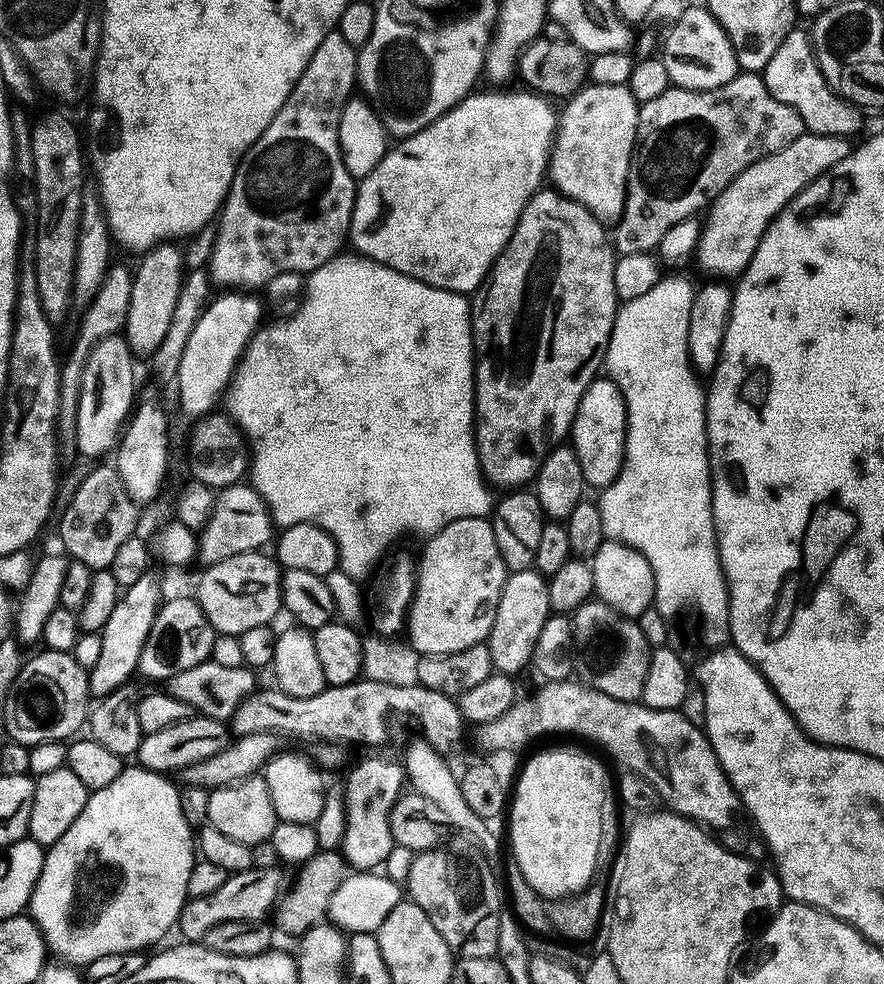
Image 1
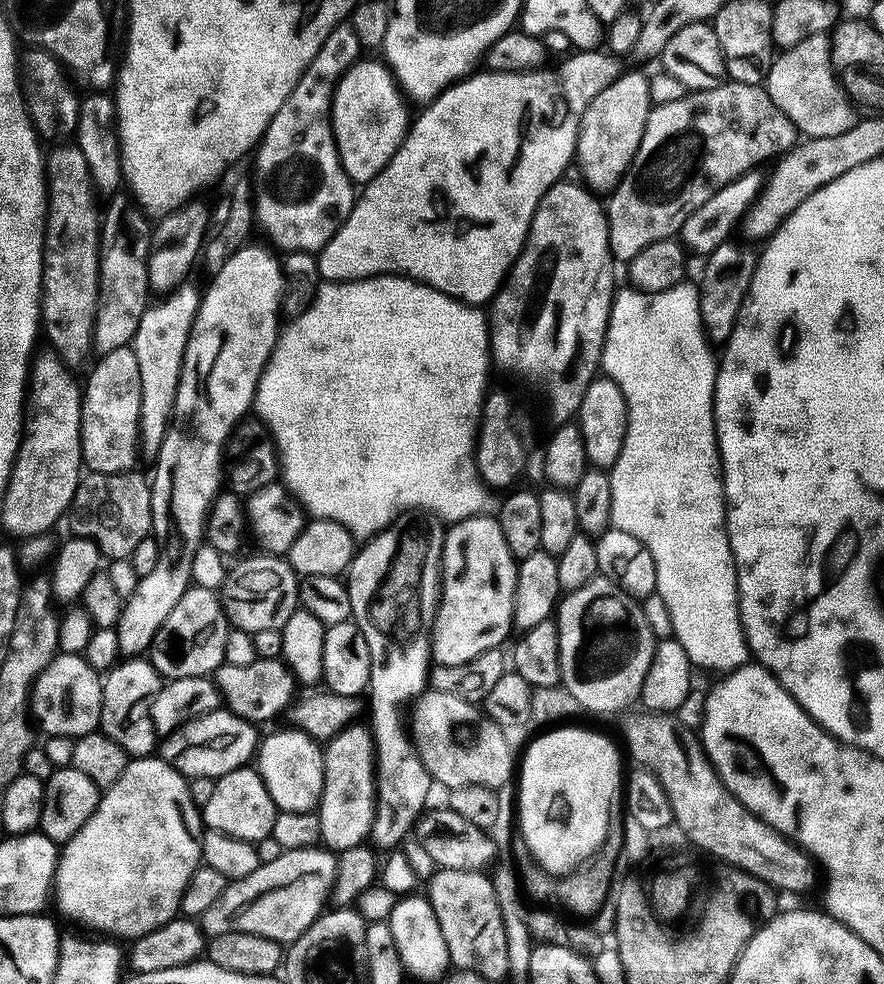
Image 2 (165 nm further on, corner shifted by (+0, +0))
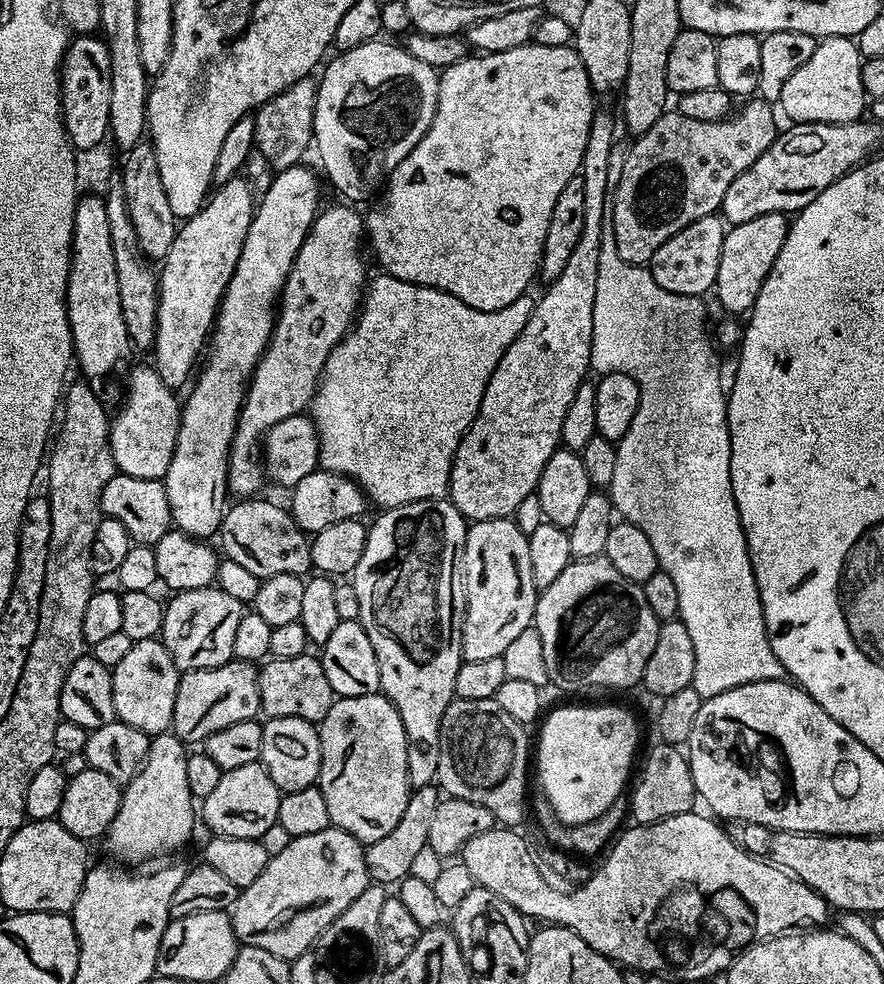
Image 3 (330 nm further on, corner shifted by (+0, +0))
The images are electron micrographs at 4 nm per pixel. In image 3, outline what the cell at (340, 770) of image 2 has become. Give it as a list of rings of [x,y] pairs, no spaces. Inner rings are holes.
[[[383,694],[341,696],[333,699],[326,718],[318,724],[321,768],[318,787],[326,798],[331,827],[348,832],[367,846],[386,838],[408,805],[408,735],[398,710]]]

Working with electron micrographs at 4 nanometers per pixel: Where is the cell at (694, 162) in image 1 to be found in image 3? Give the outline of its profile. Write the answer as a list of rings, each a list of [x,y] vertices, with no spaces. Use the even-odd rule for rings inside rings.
[[[759,98],[749,99],[745,104],[748,104],[745,108],[737,107],[724,119],[714,122],[698,122],[698,118],[686,118],[679,110],[668,110],[658,118],[658,122],[654,122],[654,126],[650,126],[650,130],[631,141],[632,149],[620,168],[620,181],[617,184],[615,181],[614,195],[610,200],[614,242],[618,242],[618,254],[622,254],[626,262],[647,265],[662,242],[690,226],[690,222],[713,215],[719,209],[726,190],[730,190],[730,182],[734,182],[738,174],[745,172],[776,141],[777,113],[773,105]]]

